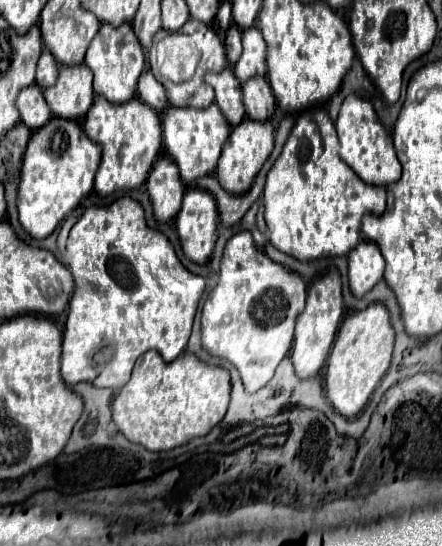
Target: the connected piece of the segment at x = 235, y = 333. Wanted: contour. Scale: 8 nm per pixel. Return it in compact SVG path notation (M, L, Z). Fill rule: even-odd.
M238 231L226 243L218 285L208 295L202 307L202 345L210 351L210 355L218 355L234 363L236 369L240 371L246 391L254 393L272 379L276 367L280 365L284 355L288 355L294 339L294 321L298 313L304 309L304 299L306 299L306 283L300 277L300 273L294 273L286 269L282 263L272 261L266 255L266 251L254 243L250 231Z

